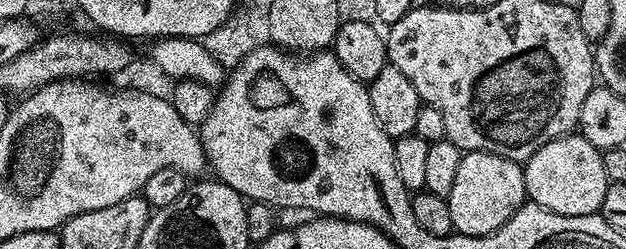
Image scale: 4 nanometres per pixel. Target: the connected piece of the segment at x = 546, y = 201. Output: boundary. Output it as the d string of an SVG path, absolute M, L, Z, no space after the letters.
M578 132L566 134L537 148L523 166L523 175L528 199L561 216L599 214L609 185L602 153Z

